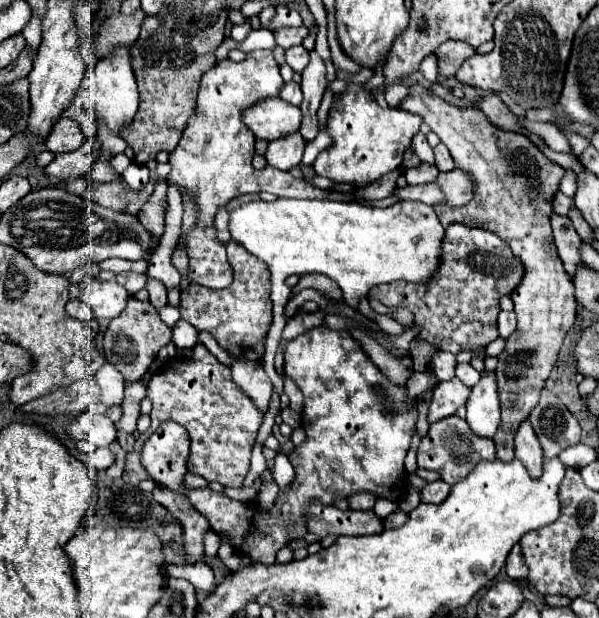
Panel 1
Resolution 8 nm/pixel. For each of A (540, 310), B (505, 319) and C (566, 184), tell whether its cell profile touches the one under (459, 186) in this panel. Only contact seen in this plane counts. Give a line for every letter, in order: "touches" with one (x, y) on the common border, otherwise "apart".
A: touches (470, 183)
B: apart
C: apart

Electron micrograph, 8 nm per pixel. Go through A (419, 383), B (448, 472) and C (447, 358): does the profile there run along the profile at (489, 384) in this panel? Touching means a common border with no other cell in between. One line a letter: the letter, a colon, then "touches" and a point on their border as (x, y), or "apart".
A: apart
B: touches (475, 433)
C: apart

